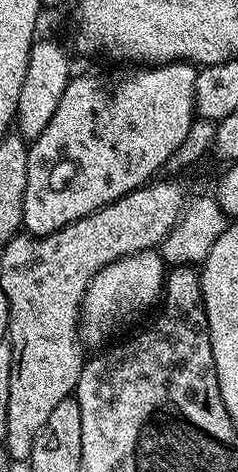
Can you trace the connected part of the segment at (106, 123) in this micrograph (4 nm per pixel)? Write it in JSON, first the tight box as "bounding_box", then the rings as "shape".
{"bounding_box":[23,62,197,235],"shape":[[[186,62],[162,63],[149,66],[147,69],[136,69],[133,75],[125,77],[121,83],[113,87],[107,87],[96,75],[80,75],[68,80],[66,93],[62,93],[62,101],[58,101],[58,109],[54,109],[54,117],[50,117],[50,125],[42,129],[37,139],[31,140],[28,148],[28,168],[26,169],[26,193],[24,194],[24,221],[23,230],[30,235],[49,235],[66,225],[70,225],[79,219],[85,219],[90,213],[102,209],[107,203],[115,203],[123,199],[126,193],[130,193],[135,187],[143,187],[153,178],[152,175],[164,162],[172,159],[174,149],[182,145],[186,133],[190,133],[190,125],[196,115],[196,98],[194,97],[194,83],[196,81],[197,68]]]}

